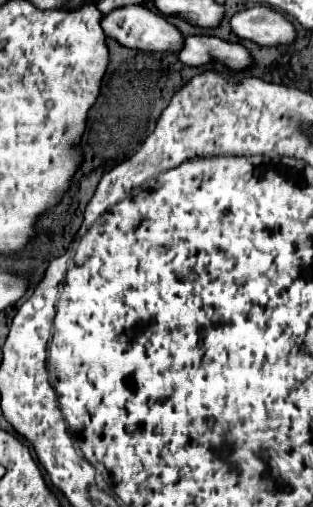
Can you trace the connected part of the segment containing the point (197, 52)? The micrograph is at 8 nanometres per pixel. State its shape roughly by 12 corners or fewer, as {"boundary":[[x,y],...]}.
{"boundary":[[189,35],[175,57],[185,65],[249,67],[243,45],[213,35]]}

